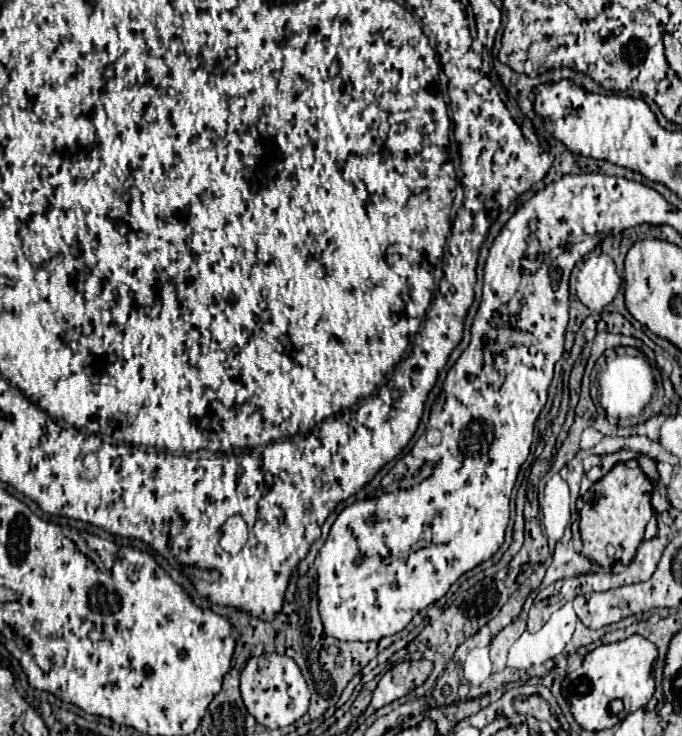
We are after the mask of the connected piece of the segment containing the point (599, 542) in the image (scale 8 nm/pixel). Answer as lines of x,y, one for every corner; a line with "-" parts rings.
623,462
615,464
601,480
597,480
583,496
583,508
579,512
579,532
583,538
581,554
599,564
605,572
615,562
629,564
643,542
643,530
653,516
651,506
651,480
637,468
631,470

